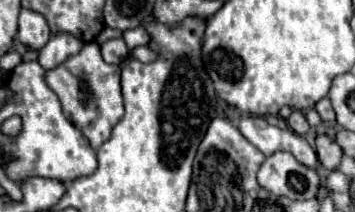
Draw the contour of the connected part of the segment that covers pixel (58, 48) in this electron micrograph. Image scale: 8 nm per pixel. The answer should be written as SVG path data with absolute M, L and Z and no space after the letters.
M60 33L54 35L40 51L38 51L38 63L44 69L56 69L58 65L62 65L68 57L80 53L82 49L82 41L68 35L68 33Z

